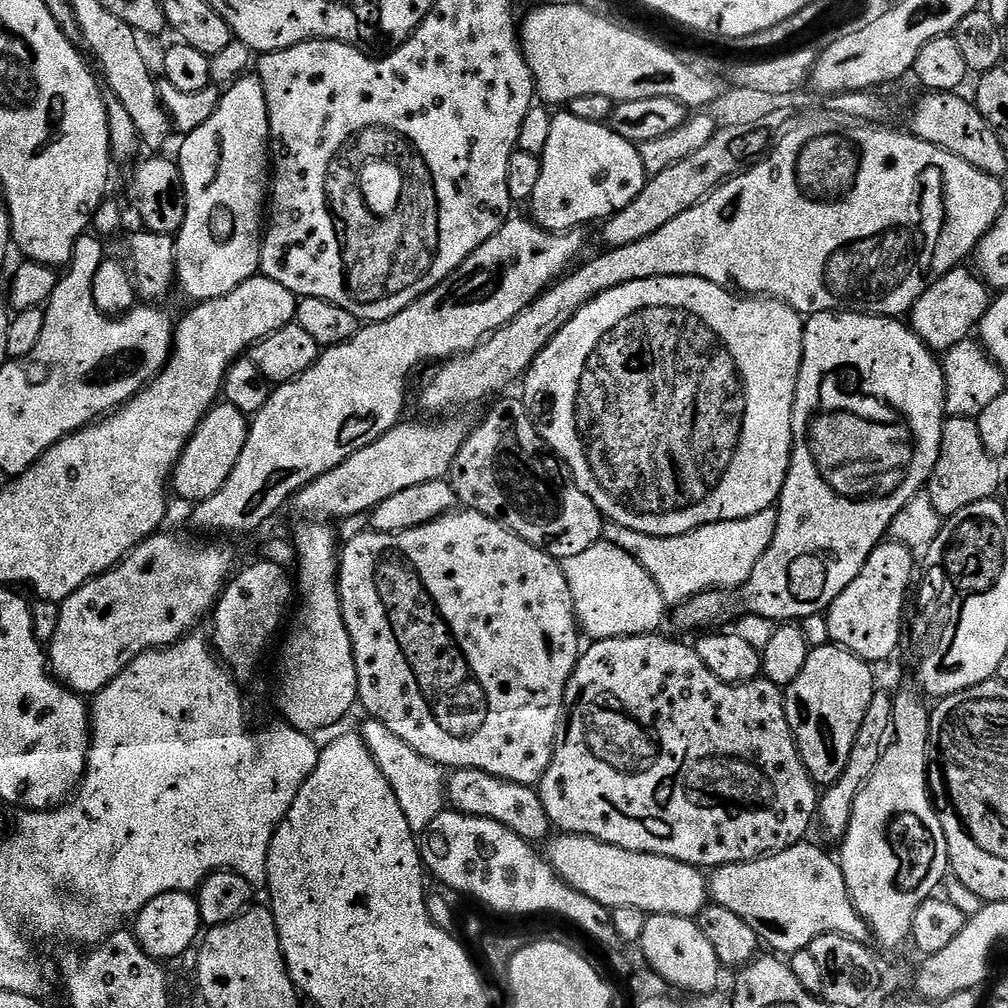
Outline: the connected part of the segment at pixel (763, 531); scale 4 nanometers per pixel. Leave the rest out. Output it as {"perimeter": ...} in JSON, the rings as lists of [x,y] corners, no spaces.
{"perimeter":[[[775,507],[762,510],[762,514],[754,514],[745,520],[727,520],[726,522],[718,522],[717,524],[707,524],[701,528],[695,528],[692,532],[686,534],[678,534],[677,536],[651,536],[650,534],[642,534],[638,530],[630,530],[621,524],[613,524],[611,522],[605,523],[603,539],[607,543],[618,546],[618,550],[626,550],[626,554],[630,554],[630,558],[634,558],[646,570],[646,574],[650,574],[650,578],[654,578],[654,582],[658,586],[658,590],[662,590],[662,598],[665,605],[679,606],[687,603],[688,600],[695,599],[696,596],[703,596],[711,593],[713,590],[720,590],[716,588],[736,588],[736,590],[743,589],[745,582],[750,578],[750,574],[754,570],[754,566],[758,562],[758,558],[762,554],[766,554],[766,550],[770,546],[770,542],[774,542],[774,534],[776,533],[776,522],[778,519],[778,512]]]}

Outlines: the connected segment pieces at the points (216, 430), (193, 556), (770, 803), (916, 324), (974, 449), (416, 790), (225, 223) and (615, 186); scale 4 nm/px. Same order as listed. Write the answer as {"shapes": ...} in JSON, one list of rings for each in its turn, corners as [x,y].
{"shapes":[[[[217,402],[204,416],[204,421],[196,428],[196,433],[188,439],[184,453],[176,463],[172,472],[170,488],[179,499],[191,505],[200,504],[206,498],[218,494],[238,466],[238,458],[242,458],[242,446],[246,446],[250,420],[238,406],[230,406],[227,402]]],[[[164,535],[143,540],[127,559],[101,576],[95,576],[60,604],[58,630],[46,646],[46,655],[53,677],[77,696],[95,697],[97,692],[114,682],[134,658],[153,648],[177,644],[195,629],[192,627],[204,615],[207,617],[215,609],[220,593],[234,572],[231,550],[224,544],[195,544],[192,540]]],[[[661,634],[623,636],[622,638],[597,640],[589,643],[587,647],[581,651],[580,661],[576,663],[576,669],[572,671],[572,677],[566,686],[566,694],[564,695],[565,714],[560,729],[560,735],[556,737],[556,749],[552,755],[550,766],[538,785],[538,791],[542,798],[542,806],[546,806],[546,814],[550,818],[553,829],[574,836],[589,836],[591,840],[600,840],[604,844],[618,846],[622,850],[645,852],[646,854],[654,854],[655,856],[674,858],[678,862],[692,864],[695,868],[701,870],[715,870],[721,868],[723,864],[745,864],[748,860],[758,860],[761,856],[766,856],[774,852],[781,852],[790,846],[801,843],[801,841],[807,837],[804,835],[807,834],[808,827],[810,827],[811,824],[814,824],[814,821],[818,816],[818,786],[812,781],[812,776],[806,770],[806,766],[802,762],[800,751],[796,745],[796,739],[790,730],[790,722],[786,718],[784,692],[774,682],[770,682],[763,678],[751,680],[749,684],[727,684],[726,682],[722,682],[718,678],[714,678],[714,674],[710,674],[710,670],[706,670],[706,666],[702,666],[702,658],[698,658],[695,647],[688,645],[687,648],[686,645],[679,644],[676,640],[667,640],[666,637],[660,635]]],[[[961,266],[953,272],[947,272],[940,280],[933,280],[926,294],[922,294],[918,302],[914,302],[910,313],[910,327],[927,348],[943,354],[977,331],[980,320],[988,313],[988,306],[993,299],[993,293],[979,275],[971,267]]],[[[948,416],[942,430],[942,450],[934,466],[934,474],[928,479],[926,495],[934,502],[941,518],[958,514],[974,502],[993,499],[1000,488],[1000,468],[997,457],[982,446],[982,434],[978,434],[975,419],[970,416]]],[[[365,719],[362,735],[378,770],[386,774],[386,782],[390,782],[390,790],[394,790],[394,798],[398,798],[398,806],[402,806],[402,814],[410,822],[412,831],[422,834],[438,818],[440,812],[446,808],[446,772],[439,764],[430,762],[430,758],[422,758],[418,750],[410,750],[398,734],[386,730],[382,722]]],[[[241,75],[223,89],[213,116],[183,137],[184,145],[178,155],[186,198],[186,218],[175,237],[176,284],[192,302],[222,298],[260,272],[262,225],[266,220],[266,201],[270,196],[270,137],[264,87],[259,75],[250,75]]],[[[567,110],[553,115],[550,138],[540,165],[542,174],[530,201],[530,216],[547,232],[557,234],[617,216],[638,198],[646,183],[637,145],[614,134],[607,123],[582,122],[582,118],[574,118]]]]}

